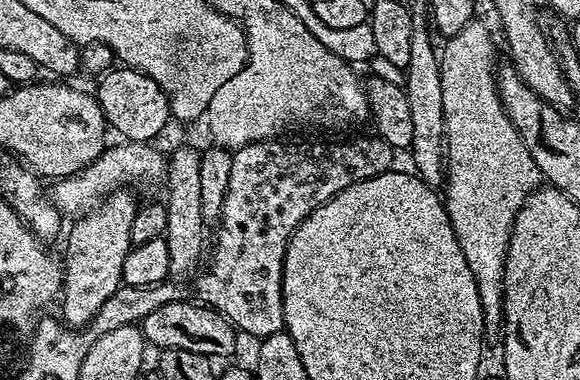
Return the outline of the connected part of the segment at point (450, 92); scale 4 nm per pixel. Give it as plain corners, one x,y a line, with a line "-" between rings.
474,19
443,44
439,59
448,158
448,175
442,189
444,209
454,227
458,247
466,255
470,275
474,275
478,299
482,299
484,348
489,354
500,355
504,352
506,251
514,219
524,200
541,188
542,178
500,101
496,86
498,60
491,31
480,19

